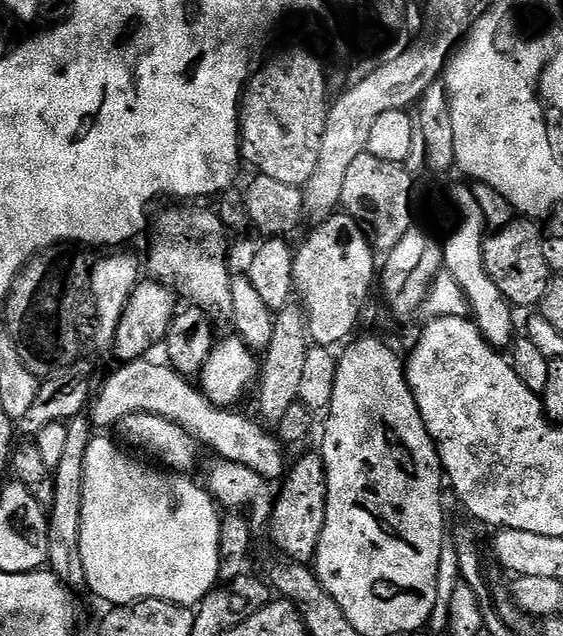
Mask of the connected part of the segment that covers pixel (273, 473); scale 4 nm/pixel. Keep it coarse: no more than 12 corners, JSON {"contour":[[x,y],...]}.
{"contour":[[152,358],[121,363],[95,395],[97,429],[134,412],[187,428],[221,460],[273,482],[285,445]]}

